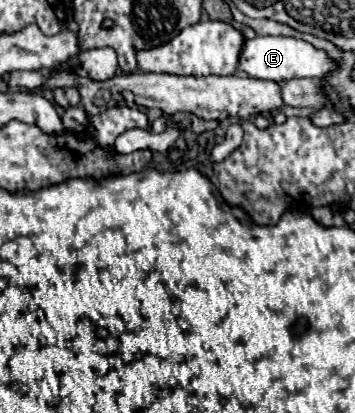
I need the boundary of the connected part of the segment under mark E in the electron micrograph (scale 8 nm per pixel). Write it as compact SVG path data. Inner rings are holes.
M254 37L244 41L238 71L254 77L254 79L270 79L270 81L284 81L294 77L324 77L332 69L332 61L326 57L324 51L314 49L310 43L294 37Z

